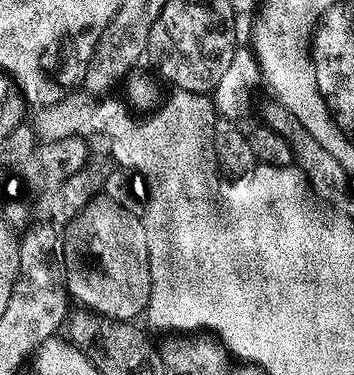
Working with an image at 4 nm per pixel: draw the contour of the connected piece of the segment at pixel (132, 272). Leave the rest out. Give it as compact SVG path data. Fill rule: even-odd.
M100 196L67 223L65 233L61 238L61 278L66 293L83 305L80 307L112 322L127 324L138 314L140 317L151 291L149 248L145 248L140 215L130 214L112 198Z

